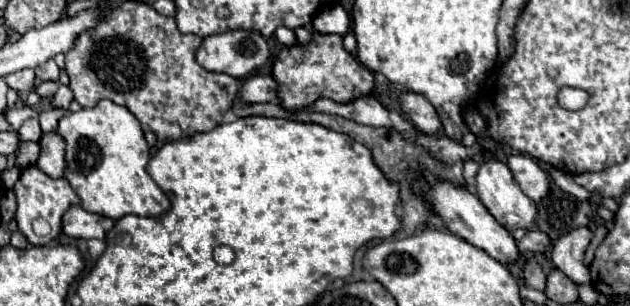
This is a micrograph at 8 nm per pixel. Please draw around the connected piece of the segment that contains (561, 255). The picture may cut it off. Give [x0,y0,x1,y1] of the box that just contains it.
[552,227,592,285]

